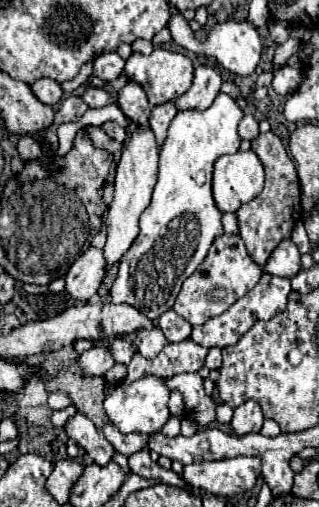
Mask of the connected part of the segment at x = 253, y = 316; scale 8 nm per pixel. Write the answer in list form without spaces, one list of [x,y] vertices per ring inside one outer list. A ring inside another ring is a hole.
[[[263,273],[261,275],[261,281],[249,291],[245,293],[241,299],[237,299],[225,313],[217,315],[217,317],[211,317],[209,321],[205,321],[203,325],[197,325],[193,327],[193,333],[191,333],[191,339],[197,343],[197,345],[203,345],[203,347],[227,347],[227,345],[233,345],[239,341],[239,337],[249,331],[253,327],[255,321],[259,319],[271,319],[273,315],[277,315],[279,311],[285,309],[287,305],[287,295],[291,293],[291,283],[289,279],[285,277],[277,277],[277,275],[269,275],[269,273]]]

